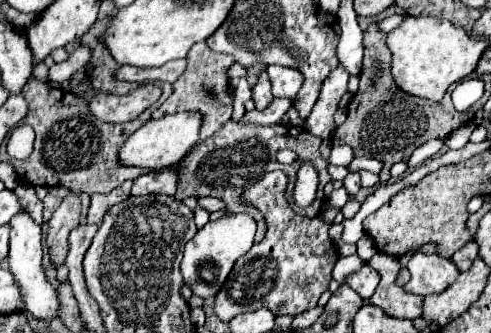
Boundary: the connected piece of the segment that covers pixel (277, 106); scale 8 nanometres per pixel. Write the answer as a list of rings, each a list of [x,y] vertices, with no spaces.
[[[275,97],[266,109],[262,111],[253,109],[246,112],[238,123],[253,123],[264,126],[279,124],[286,111],[292,106],[293,100]]]

